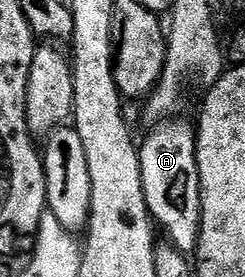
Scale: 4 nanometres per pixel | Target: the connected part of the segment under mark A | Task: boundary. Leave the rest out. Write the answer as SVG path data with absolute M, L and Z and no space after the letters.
M166 117L152 124L153 128L139 143L139 165L143 181L143 197L147 201L149 214L153 216L156 230L162 231L164 238L176 251L189 257L197 250L197 241L201 232L201 182L197 164L197 133L192 122L178 117Z

